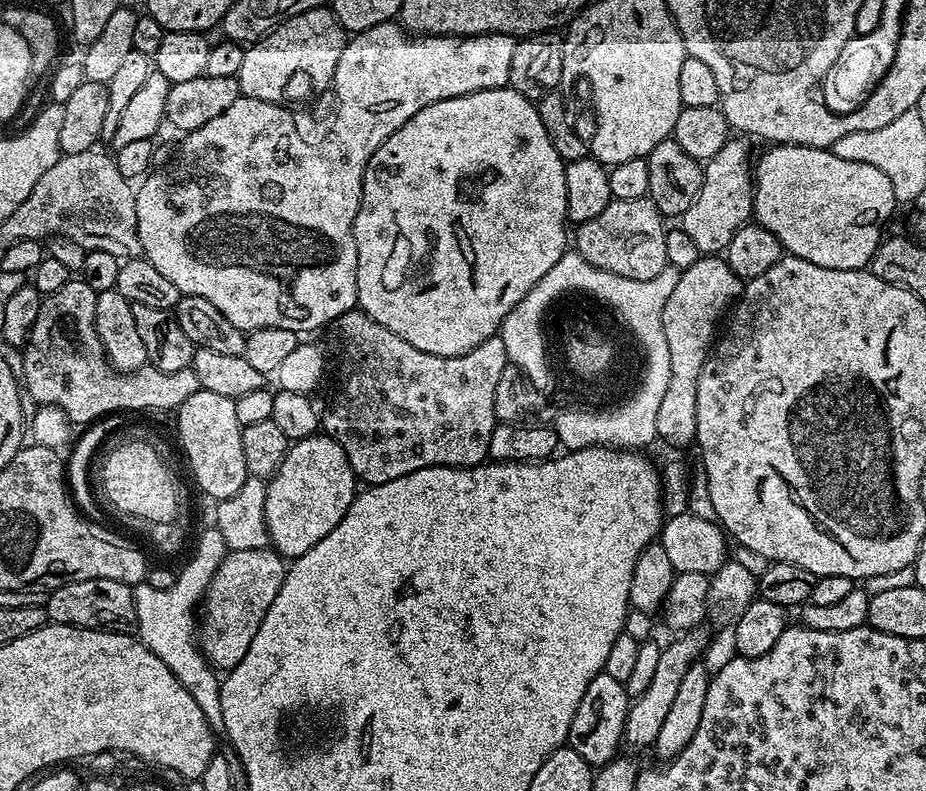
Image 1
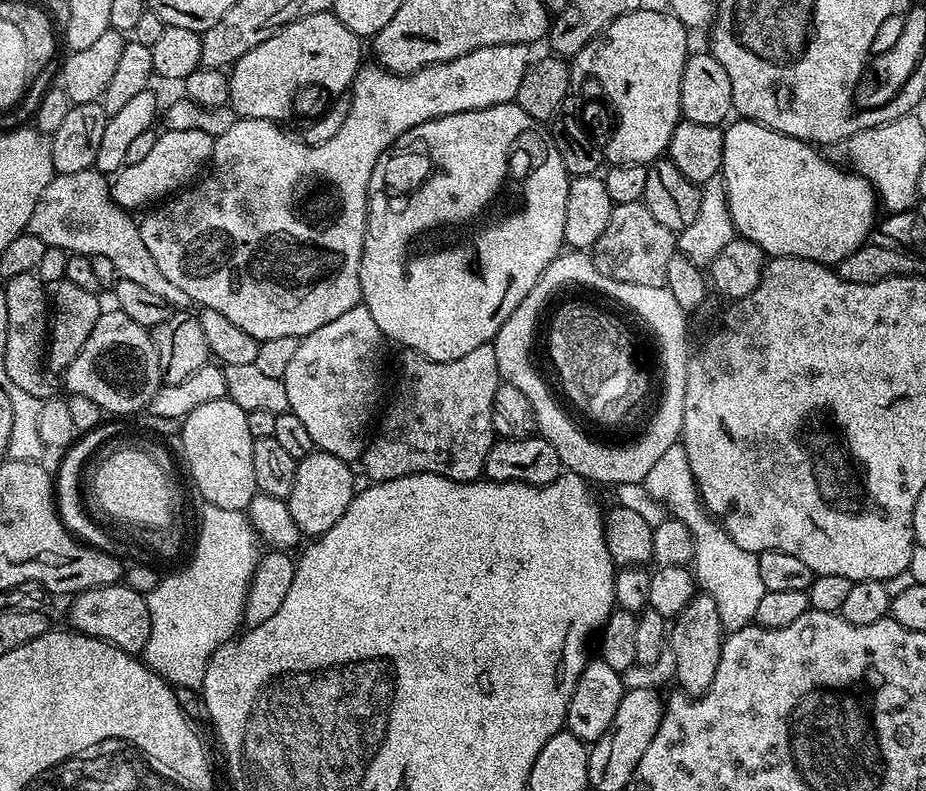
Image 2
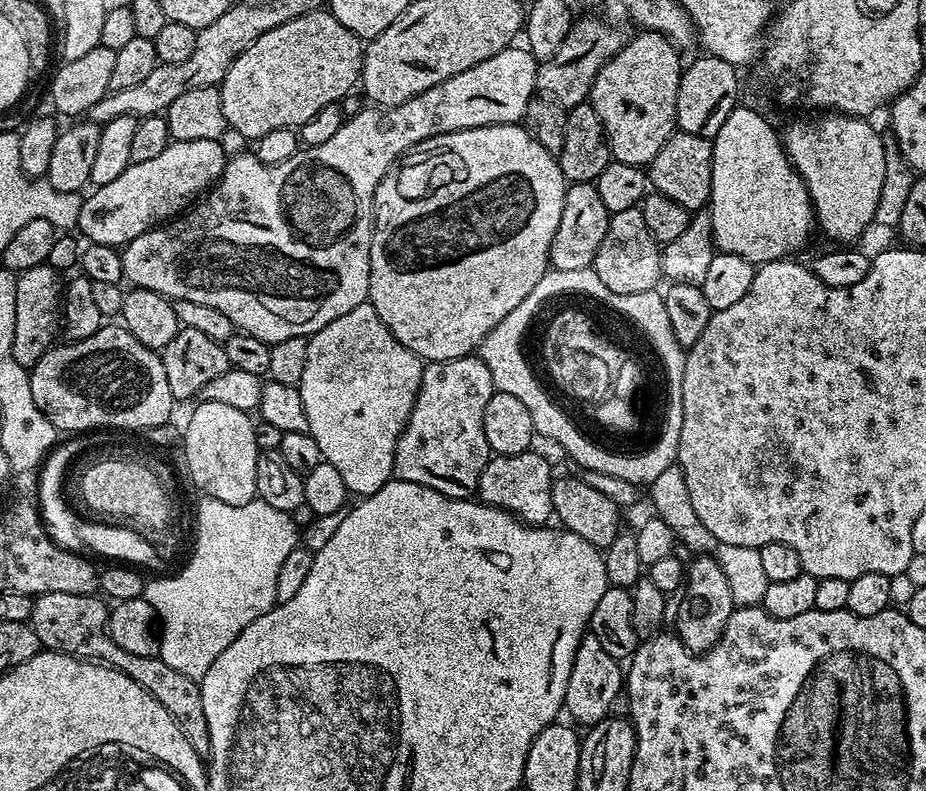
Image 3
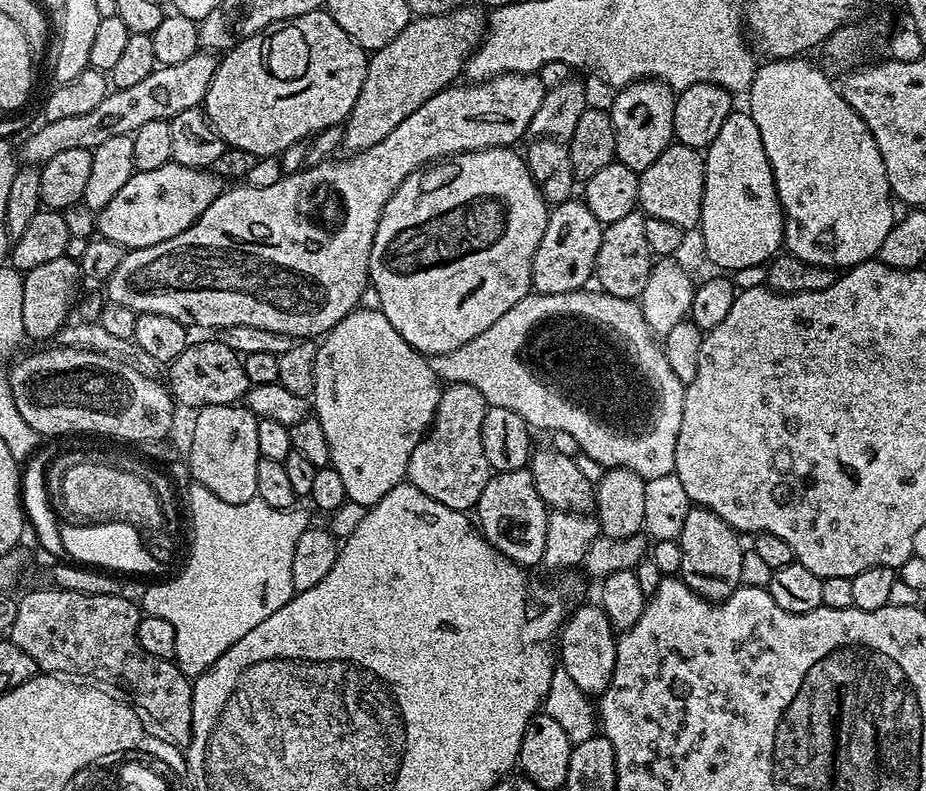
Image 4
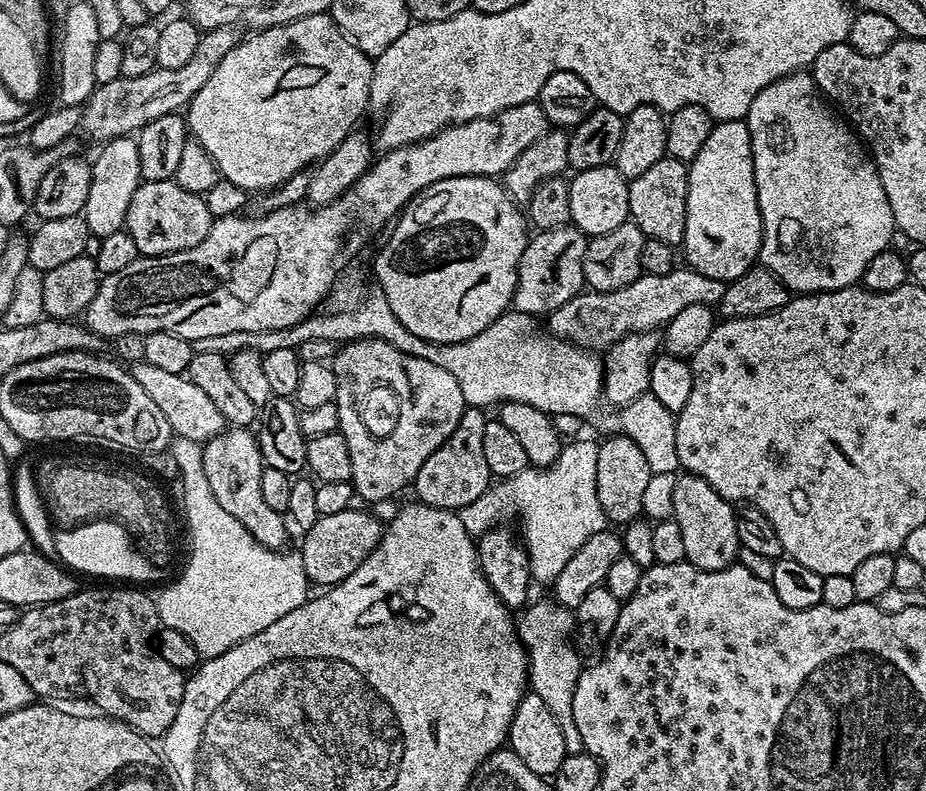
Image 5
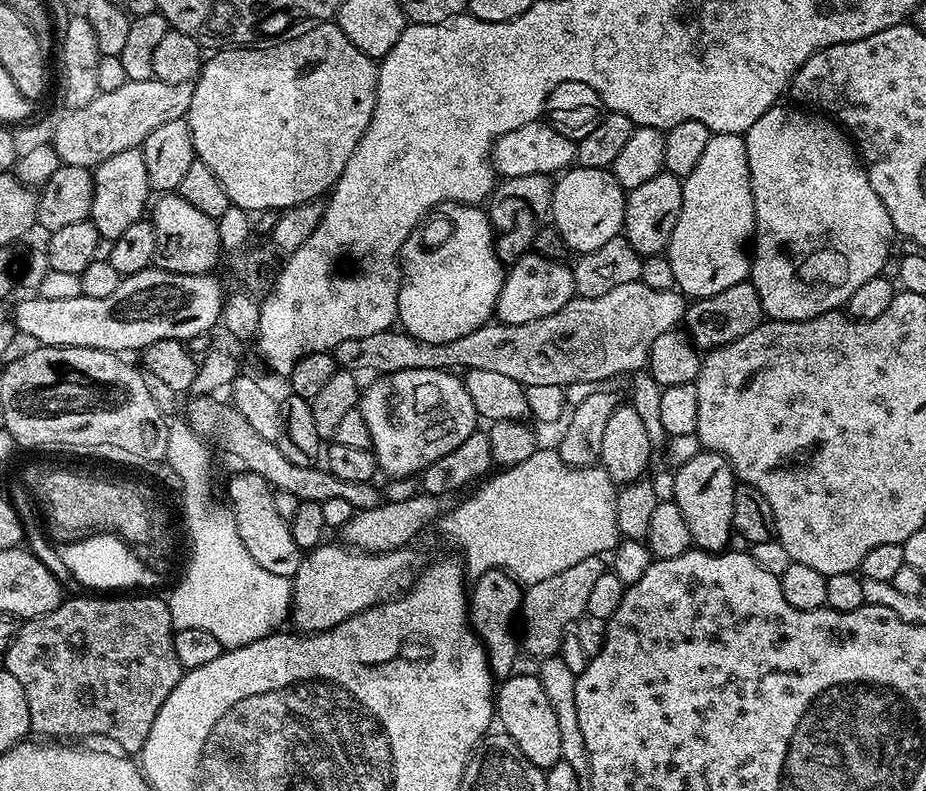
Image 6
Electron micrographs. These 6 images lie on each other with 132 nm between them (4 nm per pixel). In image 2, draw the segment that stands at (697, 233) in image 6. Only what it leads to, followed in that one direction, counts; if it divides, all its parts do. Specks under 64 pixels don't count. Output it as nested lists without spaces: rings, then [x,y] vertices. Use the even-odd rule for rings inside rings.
[[[736,118],[724,128],[722,179],[728,213],[743,239],[753,240],[772,258],[793,256],[835,266],[871,237],[878,197],[865,175],[843,172],[816,152],[804,140]]]

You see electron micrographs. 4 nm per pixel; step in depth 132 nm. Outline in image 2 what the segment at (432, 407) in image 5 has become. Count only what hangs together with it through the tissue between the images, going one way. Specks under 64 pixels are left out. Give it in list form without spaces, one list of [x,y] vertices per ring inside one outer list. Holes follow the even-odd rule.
[[[363,302],[334,318],[334,322],[318,326],[318,330],[300,340],[283,378],[288,411],[304,423],[319,451],[349,462],[363,457],[364,427],[372,416],[372,407],[380,392],[380,347],[383,344],[386,344],[386,338],[378,330],[374,314],[370,314]]]

